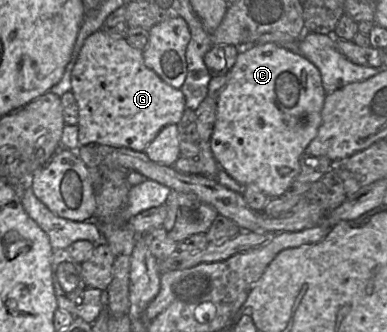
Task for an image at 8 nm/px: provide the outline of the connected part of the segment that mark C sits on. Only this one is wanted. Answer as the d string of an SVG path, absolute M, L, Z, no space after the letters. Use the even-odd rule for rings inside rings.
M274 43L235 46L241 49L217 97L216 120L209 143L220 170L242 186L256 186L269 198L285 194L300 171L300 159L315 138L326 97L317 67L298 51Z

